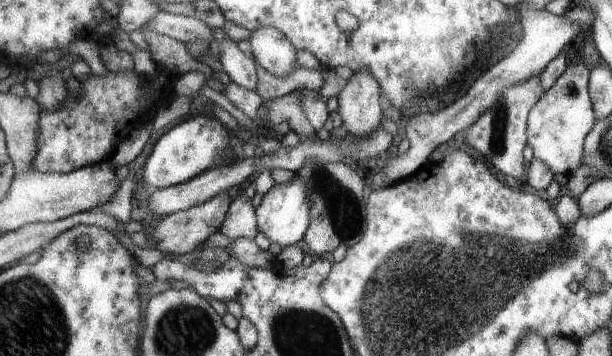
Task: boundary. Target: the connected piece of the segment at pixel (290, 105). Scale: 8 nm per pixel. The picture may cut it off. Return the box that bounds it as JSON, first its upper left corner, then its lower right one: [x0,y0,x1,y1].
[263,90,318,143]

